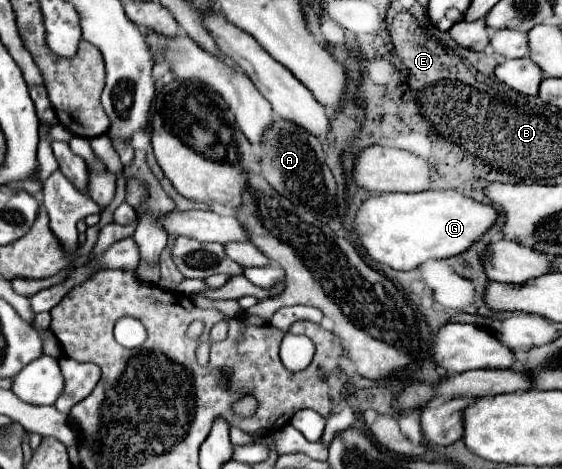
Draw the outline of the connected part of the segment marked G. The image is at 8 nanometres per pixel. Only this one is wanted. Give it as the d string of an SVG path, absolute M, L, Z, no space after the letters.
M422 191L422 193L380 193L368 197L356 215L354 229L366 247L368 255L384 265L390 265L398 271L410 271L426 263L428 259L446 259L454 257L458 253L464 253L468 247L472 247L488 229L496 223L498 213L492 205L484 205L480 201L474 201L458 191Z

